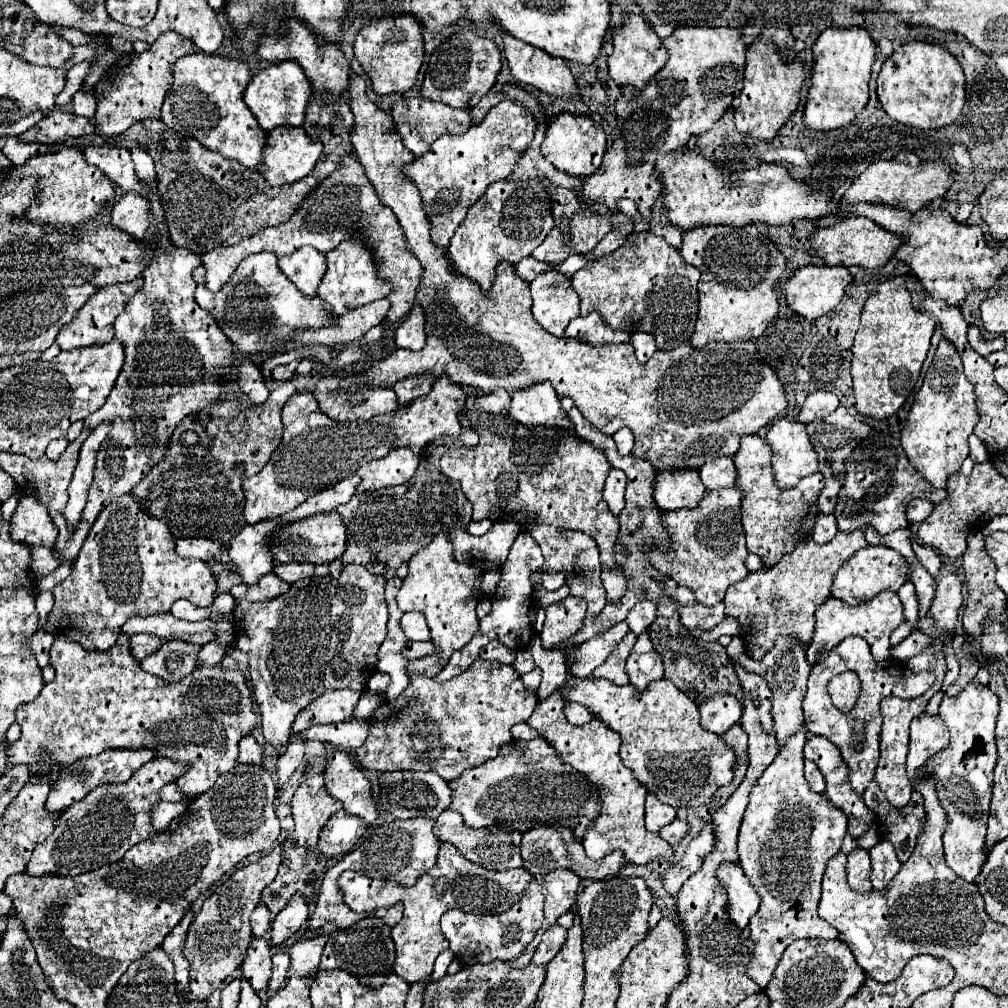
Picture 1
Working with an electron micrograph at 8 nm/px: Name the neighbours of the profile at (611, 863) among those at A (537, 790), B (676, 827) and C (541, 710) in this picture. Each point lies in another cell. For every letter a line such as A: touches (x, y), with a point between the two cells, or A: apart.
A: touches (555, 826)
B: apart
C: touches (602, 858)

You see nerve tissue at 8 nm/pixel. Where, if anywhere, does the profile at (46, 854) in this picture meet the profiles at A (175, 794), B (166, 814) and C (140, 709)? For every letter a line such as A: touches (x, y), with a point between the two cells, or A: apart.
A: touches (163, 787)
B: touches (151, 815)
C: touches (176, 761)

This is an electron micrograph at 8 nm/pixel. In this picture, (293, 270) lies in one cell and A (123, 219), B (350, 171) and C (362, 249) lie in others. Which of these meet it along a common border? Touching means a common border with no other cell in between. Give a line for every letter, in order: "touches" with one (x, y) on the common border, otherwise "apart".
A: apart
B: touches (300, 248)
C: touches (323, 275)

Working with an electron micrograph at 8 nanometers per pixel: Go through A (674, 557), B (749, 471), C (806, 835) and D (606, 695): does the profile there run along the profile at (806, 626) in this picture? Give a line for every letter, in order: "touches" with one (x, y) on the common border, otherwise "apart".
A: touches (732, 584)
B: touches (788, 552)
C: apart
D: apart

